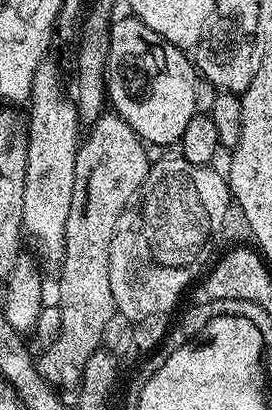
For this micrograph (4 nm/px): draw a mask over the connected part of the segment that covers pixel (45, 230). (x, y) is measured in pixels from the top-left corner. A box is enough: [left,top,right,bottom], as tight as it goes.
[22,59,80,269]

